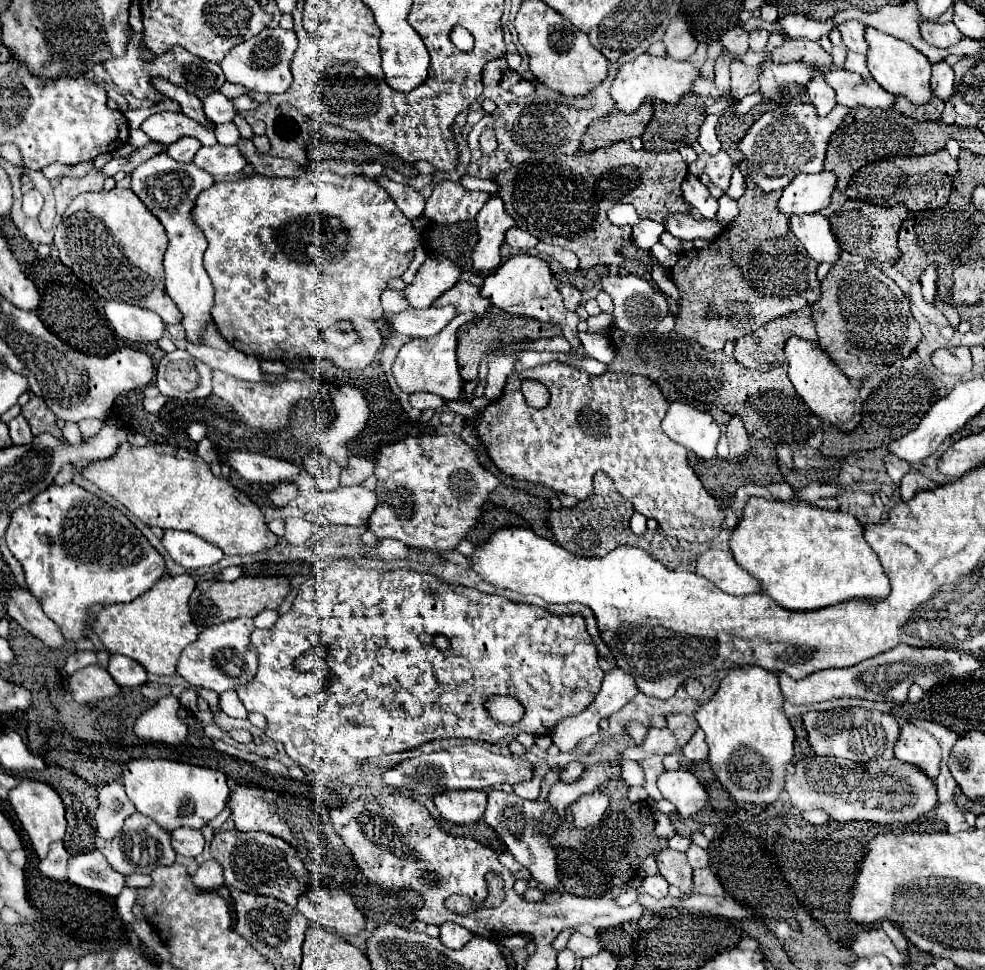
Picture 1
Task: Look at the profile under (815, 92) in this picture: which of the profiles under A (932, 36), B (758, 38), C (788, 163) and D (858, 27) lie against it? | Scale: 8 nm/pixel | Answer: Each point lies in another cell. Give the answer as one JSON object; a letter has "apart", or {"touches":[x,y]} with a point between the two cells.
{"A":"apart","B":"apart","C":{"touches":[817,111]},"D":"apart"}

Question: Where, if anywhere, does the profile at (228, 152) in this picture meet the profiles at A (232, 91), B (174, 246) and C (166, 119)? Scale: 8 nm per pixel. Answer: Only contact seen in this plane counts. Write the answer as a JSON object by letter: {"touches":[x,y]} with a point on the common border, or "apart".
{"A":"apart","B":{"touches":[202,169]},"C":{"touches":[209,146]}}

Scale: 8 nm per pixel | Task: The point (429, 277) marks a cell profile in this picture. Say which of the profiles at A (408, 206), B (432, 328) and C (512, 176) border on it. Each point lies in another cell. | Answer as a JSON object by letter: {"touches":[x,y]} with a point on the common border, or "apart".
{"A":"apart","B":{"touches":[422,308]},"C":"apart"}

